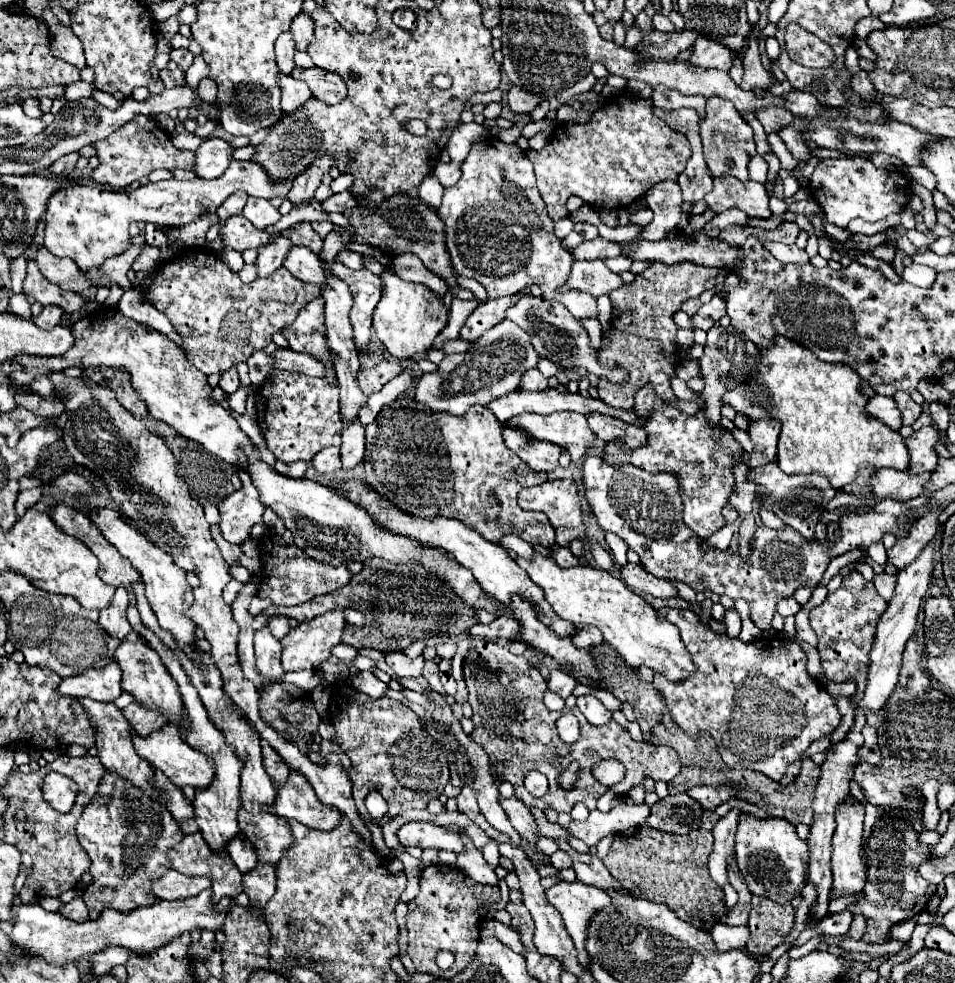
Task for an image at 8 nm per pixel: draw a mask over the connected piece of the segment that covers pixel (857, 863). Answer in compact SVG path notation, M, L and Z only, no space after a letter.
M848 797L844 807L838 809L838 815L836 815L836 831L834 831L834 839L832 839L832 847L834 847L834 853L832 853L834 883L832 883L832 889L830 889L830 901L838 899L838 897L856 895L858 891L862 891L862 887L866 883L866 863L860 859L862 821L864 821L864 805L860 801L856 801L854 797Z

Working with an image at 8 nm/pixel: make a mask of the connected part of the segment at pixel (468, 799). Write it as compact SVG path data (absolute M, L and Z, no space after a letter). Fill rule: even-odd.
M462 787L460 795L456 797L458 801L458 811L460 813L466 813L488 837L494 837L498 843L508 843L508 839L500 833L500 831L494 831L494 827L486 821L486 817L482 815L482 811L478 809L478 799L476 799L476 791L470 789L470 787Z

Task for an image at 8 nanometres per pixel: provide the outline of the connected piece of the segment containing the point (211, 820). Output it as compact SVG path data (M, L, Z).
M134 607L128 609L128 621L130 625L134 627L134 631L146 639L150 643L152 649L156 649L156 653L162 657L162 661L166 663L170 675L174 677L174 681L178 683L178 689L180 689L180 695L182 695L182 703L184 703L184 711L186 711L186 727L180 729L180 733L184 735L184 741L198 749L202 755L206 755L208 759L212 759L214 767L216 767L216 775L214 775L214 781L204 787L204 789L196 789L196 797L194 797L194 809L196 809L196 823L200 827L200 833L202 837L206 839L206 843L214 849L214 851L220 851L222 847L228 845L228 841L240 833L238 829L238 819L236 819L236 813L238 813L238 807L240 807L240 769L242 769L242 763L240 759L234 755L234 751L226 745L224 741L224 735L216 729L216 725L208 719L208 711L204 707L204 703L200 701L194 685L190 683L188 675L184 673L182 665L180 665L180 659L176 657L176 653L172 649L168 649L148 627L144 627L144 623L140 621L140 615Z

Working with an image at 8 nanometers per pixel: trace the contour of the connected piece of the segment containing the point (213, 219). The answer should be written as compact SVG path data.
M206 215L202 219L198 219L198 223L188 223L186 227L180 227L180 229L170 229L168 231L168 243L180 239L182 243L190 245L190 247L202 247L206 243L206 231L210 225L214 223L220 223L218 215Z

